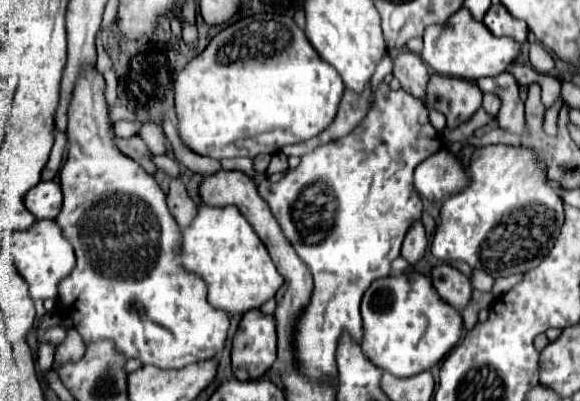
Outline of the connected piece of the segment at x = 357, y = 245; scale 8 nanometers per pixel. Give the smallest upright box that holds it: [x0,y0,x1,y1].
[258,83,442,379]

